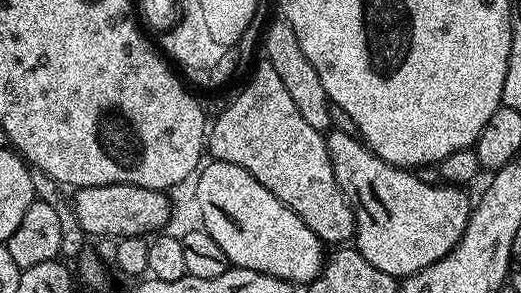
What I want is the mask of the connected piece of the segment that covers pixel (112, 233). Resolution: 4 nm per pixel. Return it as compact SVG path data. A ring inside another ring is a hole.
M115 183L114 185L98 185L97 187L81 187L72 199L72 211L76 214L76 223L88 235L103 237L105 240L119 241L147 236L149 233L159 232L168 223L172 215L172 203L165 192L146 189L138 185Z

